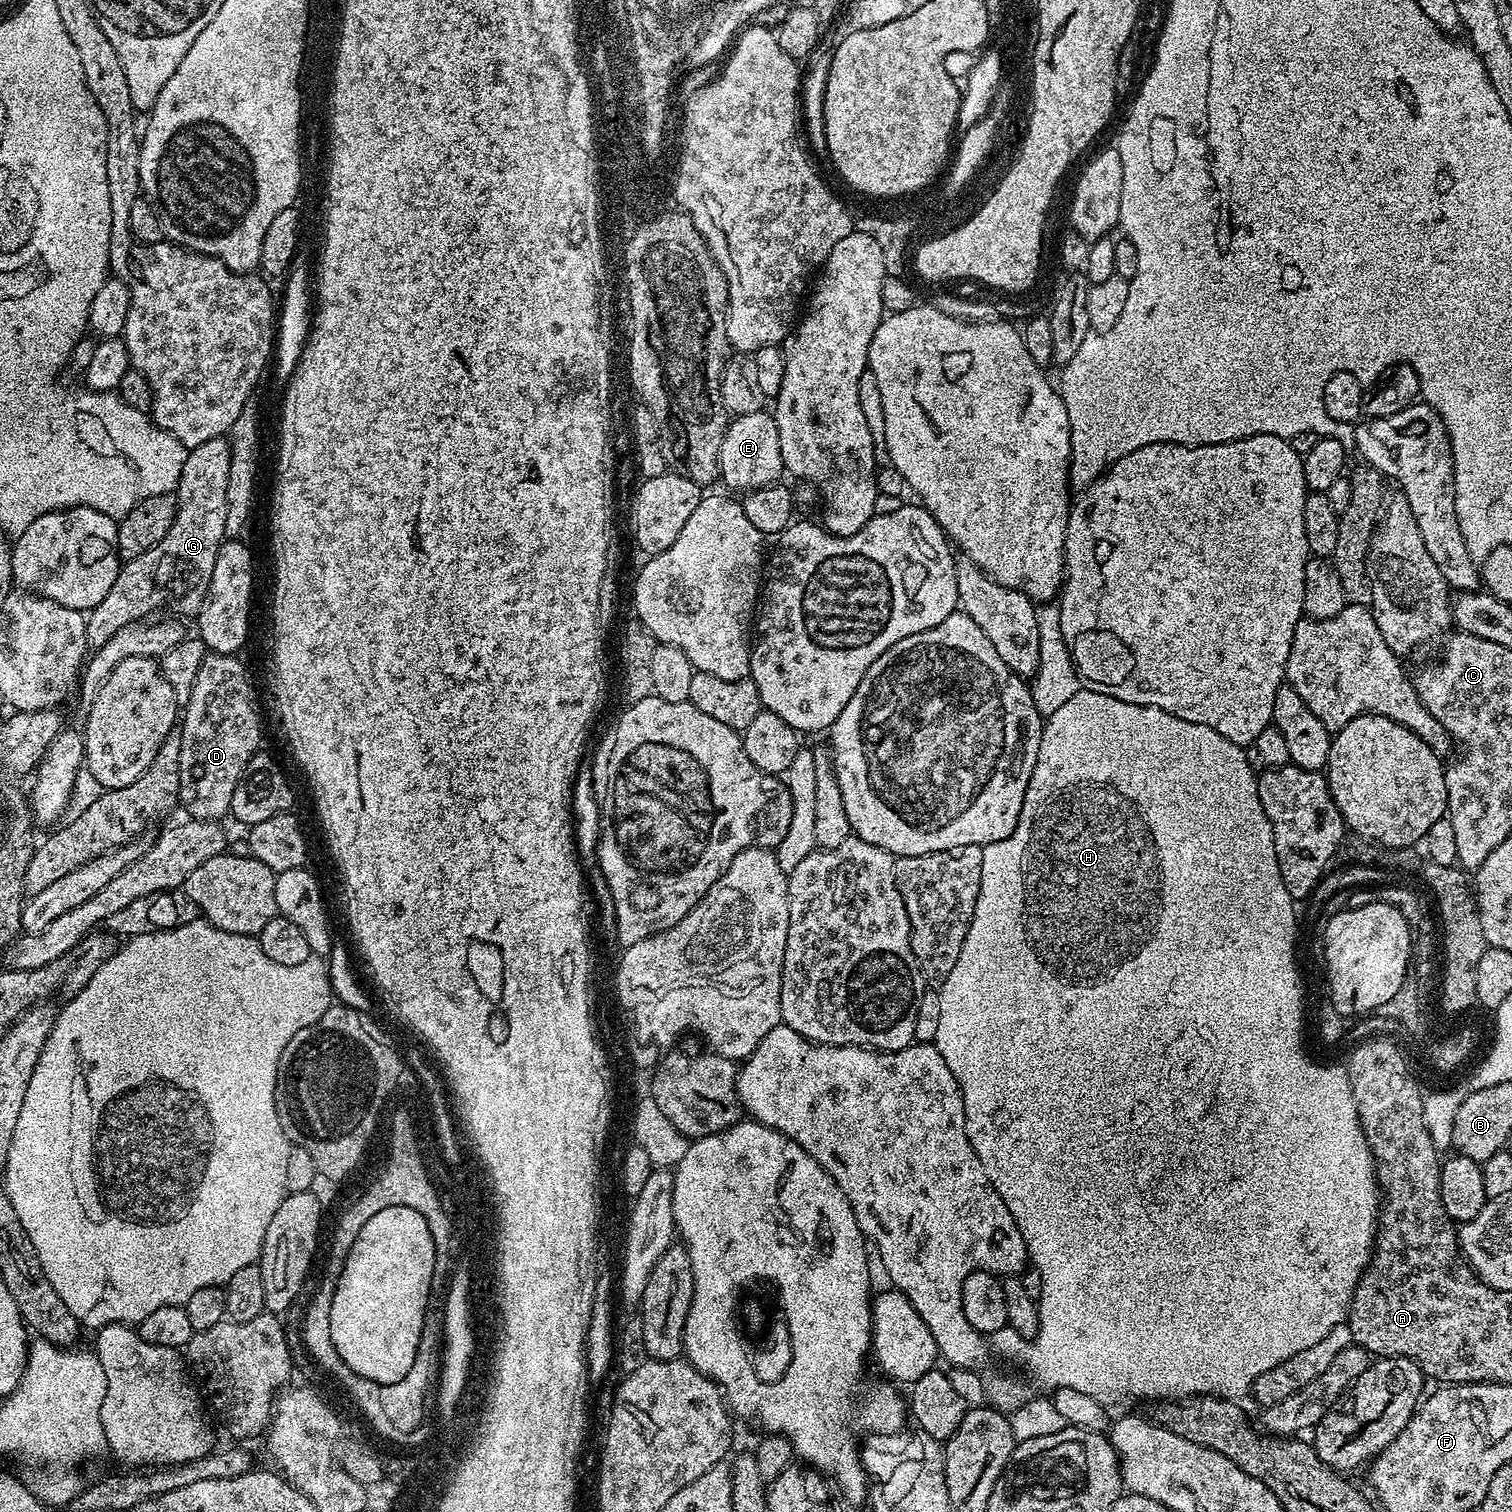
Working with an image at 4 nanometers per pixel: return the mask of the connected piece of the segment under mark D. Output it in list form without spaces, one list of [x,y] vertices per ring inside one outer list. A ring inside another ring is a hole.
[[[208,652],[204,657],[200,673],[198,674],[198,682],[194,682],[194,694],[190,694],[190,702],[183,705],[182,708],[182,727],[179,729],[182,738],[182,746],[180,747],[180,799],[179,807],[185,808],[189,812],[187,814],[193,821],[223,821],[223,816],[227,817],[232,810],[232,799],[234,798],[234,786],[238,786],[238,782],[244,777],[246,766],[250,762],[250,758],[261,751],[260,744],[260,704],[256,701],[256,688],[252,685],[252,676],[248,673],[246,665],[240,661],[239,655],[233,654],[227,656],[221,652]],[[196,696],[212,696],[212,700],[196,700]]]

